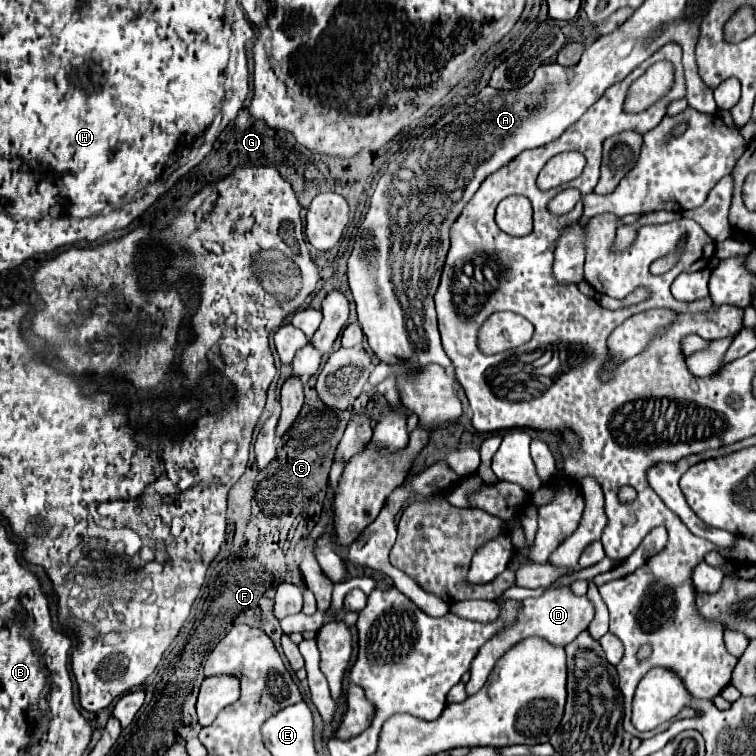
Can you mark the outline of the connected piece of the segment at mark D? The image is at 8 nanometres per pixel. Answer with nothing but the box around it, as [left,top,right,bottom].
[465,586,595,696]

